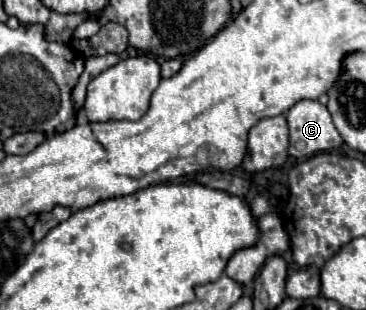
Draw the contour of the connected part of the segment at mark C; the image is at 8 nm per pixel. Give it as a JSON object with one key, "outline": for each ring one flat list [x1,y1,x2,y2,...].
{"outline":[[299,100,285,116,291,134,289,154,293,158,307,158,343,144,327,106,317,100]]}

